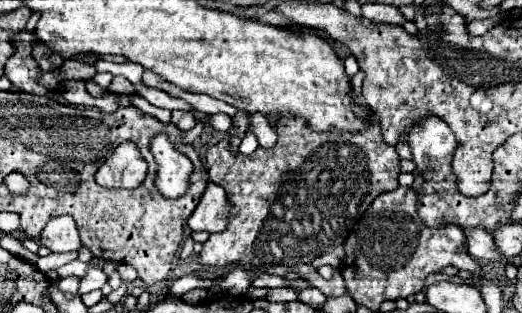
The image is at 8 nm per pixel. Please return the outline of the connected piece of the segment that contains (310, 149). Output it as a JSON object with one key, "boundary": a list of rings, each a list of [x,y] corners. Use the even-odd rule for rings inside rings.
{"boundary":[[[280,116],[276,122],[276,132],[278,142],[274,148],[258,148],[250,156],[230,154],[228,138],[214,144],[214,148],[208,148],[206,168],[210,182],[226,190],[232,212],[228,216],[228,228],[220,234],[210,234],[210,238],[204,242],[204,248],[196,258],[200,266],[250,262],[256,266],[272,264],[290,268],[296,264],[310,264],[316,256],[334,250],[338,244],[344,244],[354,222],[366,212],[378,194],[398,188],[400,158],[394,146],[382,140],[378,120],[372,120],[368,130],[358,132],[314,132],[302,118]]]}

